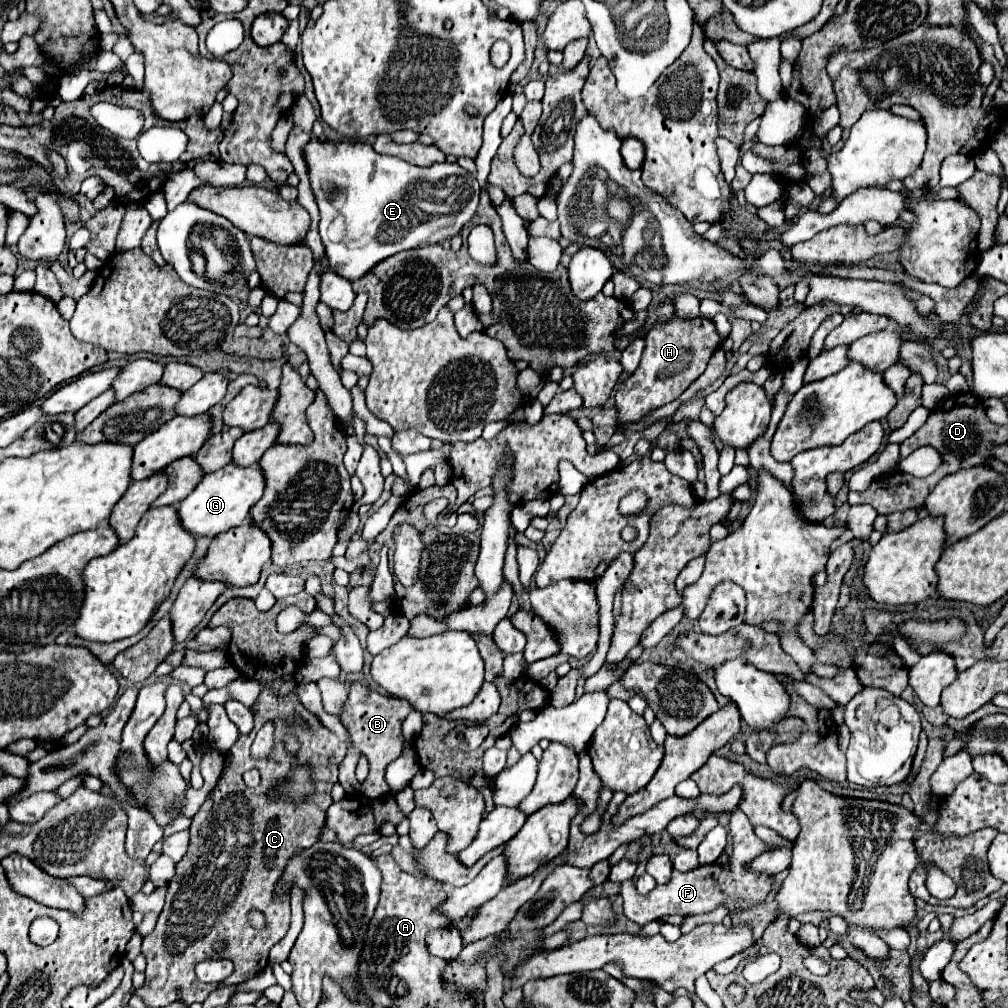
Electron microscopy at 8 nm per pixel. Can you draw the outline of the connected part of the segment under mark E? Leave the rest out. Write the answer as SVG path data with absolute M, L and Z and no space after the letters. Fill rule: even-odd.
M310 141L304 147L304 155L320 207L320 237L328 263L350 281L362 277L390 255L436 245L460 235L478 209L480 185L476 177L462 169L454 171L446 161L418 167L398 157L380 155L372 145L360 141ZM414 201L440 201L440 215L420 211Z

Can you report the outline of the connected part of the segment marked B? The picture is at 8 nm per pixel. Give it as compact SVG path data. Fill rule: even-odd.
M358 681L352 683L348 701L346 701L346 709L340 715L340 721L350 731L352 741L354 741L354 749L350 749L344 757L344 761L339 764L339 782L344 787L346 794L353 794L361 787L355 776L360 755L366 755L368 763L370 763L370 775L368 775L370 777L370 799L376 799L376 797L388 793L388 783L384 781L386 765L392 763L402 753L402 745L404 745L402 721L406 719L406 715L410 711L412 711L412 705L408 705L408 701L404 701L404 699L380 695L380 693L364 687ZM347 769L350 769L350 772L347 772Z

